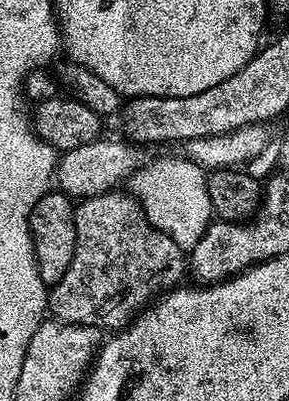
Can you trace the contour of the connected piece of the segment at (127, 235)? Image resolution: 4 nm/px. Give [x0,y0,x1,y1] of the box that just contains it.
[48,191,187,331]

